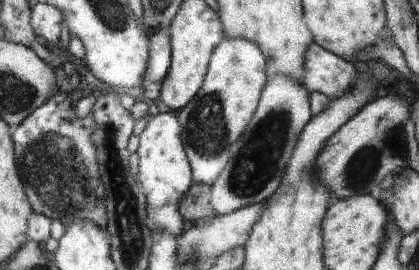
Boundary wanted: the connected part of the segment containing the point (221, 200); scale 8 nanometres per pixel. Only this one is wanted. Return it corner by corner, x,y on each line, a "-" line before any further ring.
271,76
269,84
264,88
260,98
260,106
253,115
252,122
248,124
248,130
237,140
229,153
228,166
216,183
211,187
210,202
216,214
232,213
251,204
261,204
267,200
282,183
287,170
287,162
292,157
293,149
303,132
312,120
311,93
304,85
288,76

